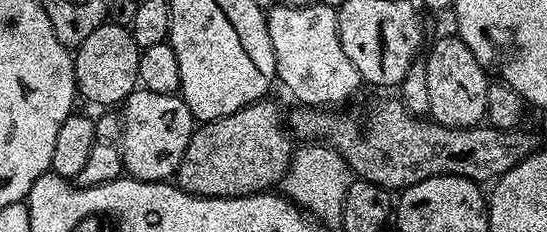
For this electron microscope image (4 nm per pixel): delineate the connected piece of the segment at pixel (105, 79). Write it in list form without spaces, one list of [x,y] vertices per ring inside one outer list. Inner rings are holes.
[[[105,22],[75,49],[72,65],[76,75],[76,90],[92,104],[123,105],[128,95],[140,84],[139,58],[141,49],[134,42],[131,31]]]

